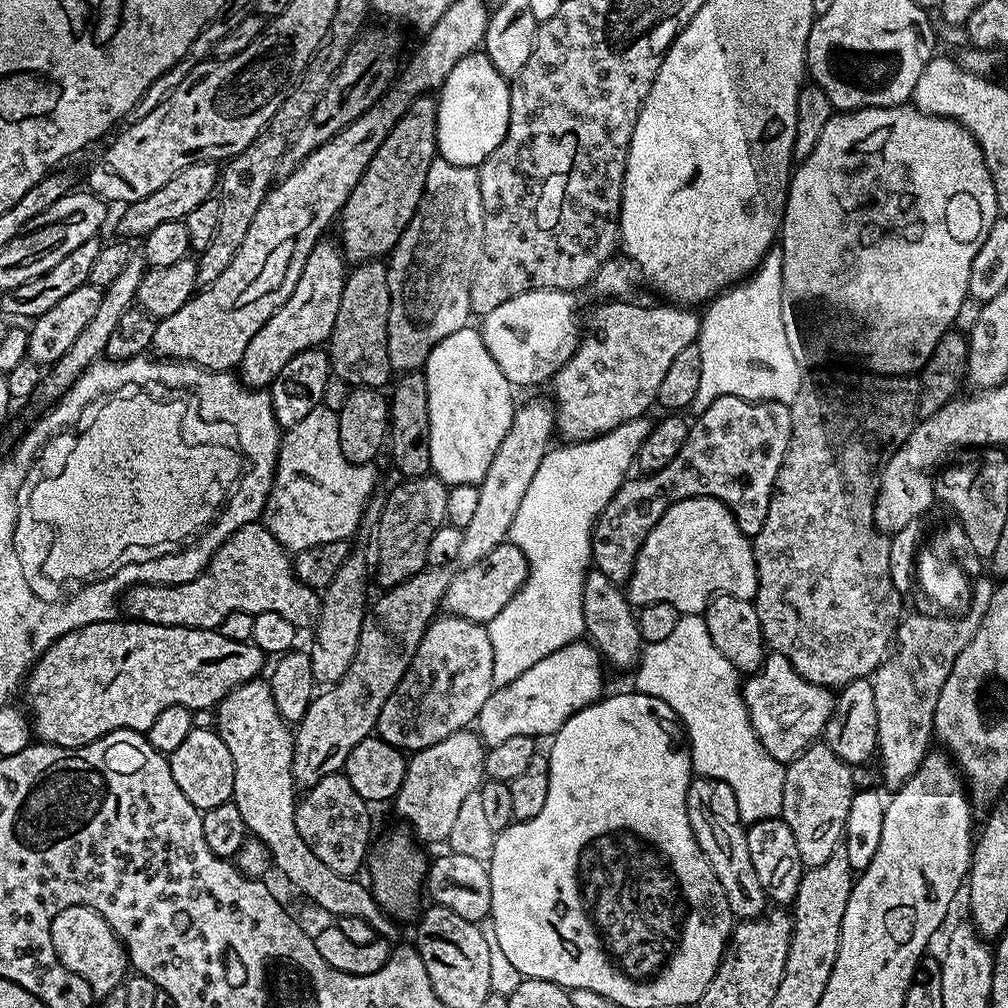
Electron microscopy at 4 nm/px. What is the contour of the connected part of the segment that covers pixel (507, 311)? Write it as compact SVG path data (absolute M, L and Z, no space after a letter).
M532 288L512 296L510 302L490 310L479 321L478 331L490 358L498 362L498 370L506 374L513 386L540 384L551 381L580 345L582 320L580 304L575 291L563 292L557 288Z

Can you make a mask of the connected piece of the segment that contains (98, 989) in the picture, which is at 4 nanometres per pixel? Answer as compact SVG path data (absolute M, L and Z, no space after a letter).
M85 904L66 906L66 910L54 914L50 922L50 942L65 970L78 974L78 978L82 978L86 986L90 986L93 997L110 994L110 990L121 987L129 975L130 965L124 945L111 926Z

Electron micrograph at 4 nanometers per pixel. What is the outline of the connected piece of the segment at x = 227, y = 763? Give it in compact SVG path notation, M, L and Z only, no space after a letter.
M195 728L186 734L178 750L168 756L170 774L174 774L174 782L178 782L178 790L186 794L186 798L195 808L206 809L229 803L234 790L234 758L230 758L230 750L226 750L226 742L222 742L220 733L212 728Z

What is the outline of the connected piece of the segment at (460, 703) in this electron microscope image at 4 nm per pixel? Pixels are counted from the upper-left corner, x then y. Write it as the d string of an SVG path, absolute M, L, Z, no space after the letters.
M437 615L424 631L422 642L418 642L418 650L406 674L402 674L394 694L386 698L376 723L376 732L380 739L409 753L418 752L426 746L434 746L434 742L442 742L450 734L465 731L475 721L486 698L490 698L493 687L494 646L490 646L487 627L461 616Z

